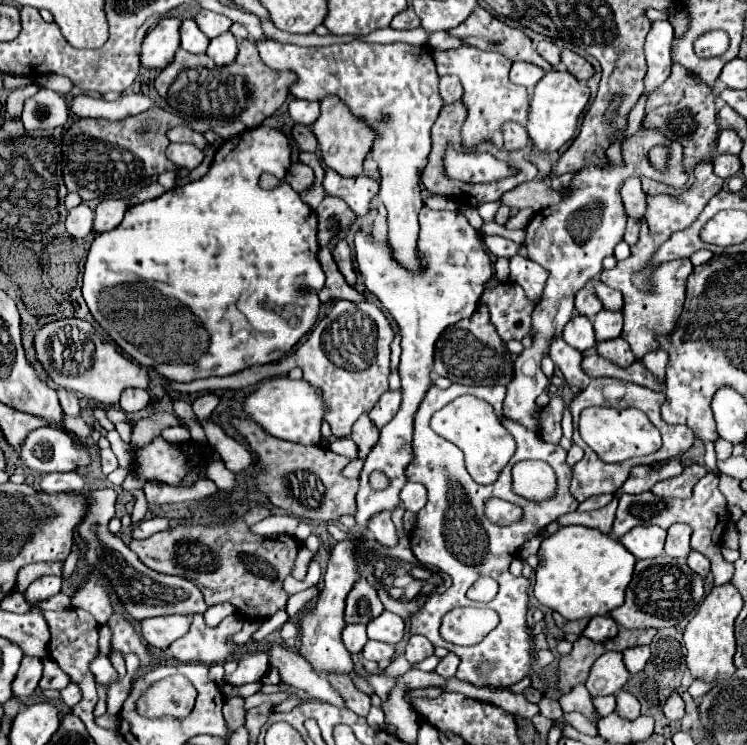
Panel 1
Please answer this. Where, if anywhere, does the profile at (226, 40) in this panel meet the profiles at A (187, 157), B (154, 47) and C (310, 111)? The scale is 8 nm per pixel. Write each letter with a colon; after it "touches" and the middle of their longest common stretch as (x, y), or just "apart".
A: apart
B: apart
C: apart

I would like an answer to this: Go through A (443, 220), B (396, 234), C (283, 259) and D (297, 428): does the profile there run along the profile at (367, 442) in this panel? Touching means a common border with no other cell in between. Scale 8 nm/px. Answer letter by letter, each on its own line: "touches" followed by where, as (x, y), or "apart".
A: touches (374, 445)
B: apart
C: apart
D: apart

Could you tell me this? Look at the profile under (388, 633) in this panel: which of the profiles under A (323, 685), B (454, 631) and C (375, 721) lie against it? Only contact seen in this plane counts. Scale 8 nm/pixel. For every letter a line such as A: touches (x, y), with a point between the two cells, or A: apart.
A: apart
B: apart
C: apart

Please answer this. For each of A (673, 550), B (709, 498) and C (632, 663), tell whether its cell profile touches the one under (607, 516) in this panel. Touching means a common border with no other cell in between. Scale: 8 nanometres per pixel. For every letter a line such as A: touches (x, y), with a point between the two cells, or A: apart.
A: apart
B: touches (615, 512)
C: apart

